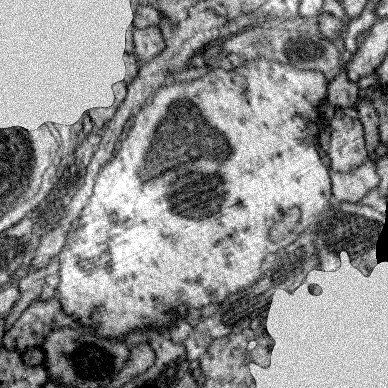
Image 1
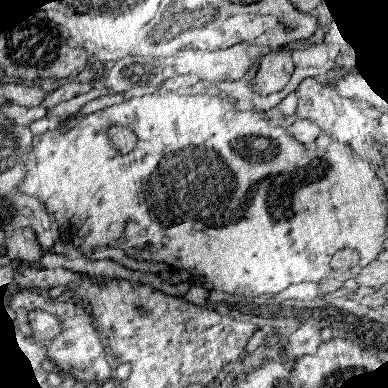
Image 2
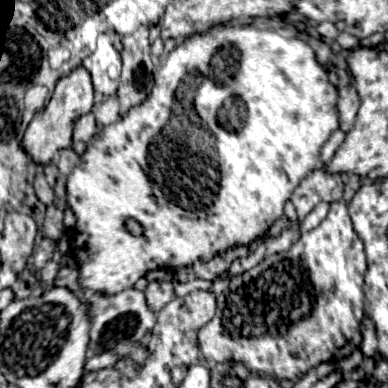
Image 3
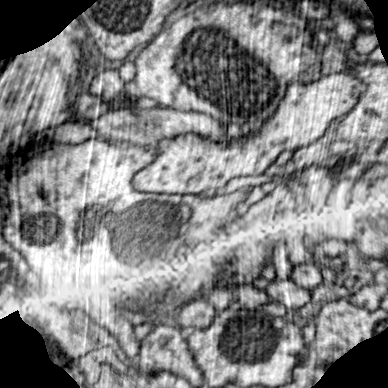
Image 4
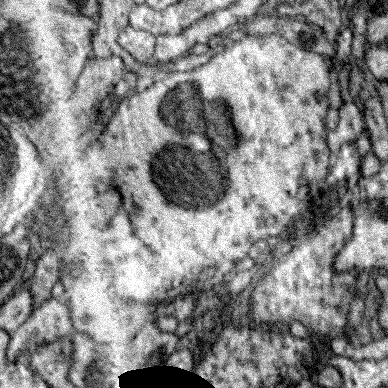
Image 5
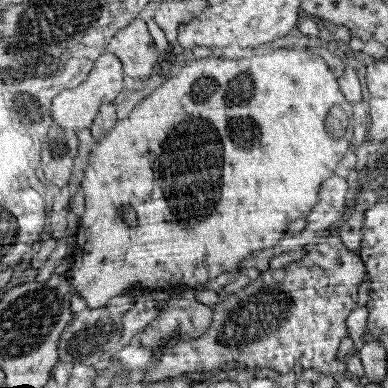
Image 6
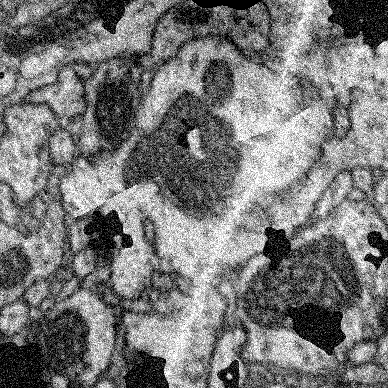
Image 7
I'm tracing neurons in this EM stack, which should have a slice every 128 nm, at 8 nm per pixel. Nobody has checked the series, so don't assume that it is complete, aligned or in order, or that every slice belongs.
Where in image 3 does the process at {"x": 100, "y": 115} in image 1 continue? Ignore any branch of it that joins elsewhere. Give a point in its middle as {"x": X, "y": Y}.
{"x": 74, "y": 95}

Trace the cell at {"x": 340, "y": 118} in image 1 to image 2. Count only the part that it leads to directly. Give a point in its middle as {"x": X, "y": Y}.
{"x": 306, "y": 291}

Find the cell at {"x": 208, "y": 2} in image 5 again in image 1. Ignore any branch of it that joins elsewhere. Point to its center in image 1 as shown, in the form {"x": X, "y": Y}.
{"x": 146, "y": 15}

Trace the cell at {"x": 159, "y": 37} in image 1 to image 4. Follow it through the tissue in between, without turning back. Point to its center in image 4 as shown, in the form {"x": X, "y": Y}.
{"x": 165, "y": 348}

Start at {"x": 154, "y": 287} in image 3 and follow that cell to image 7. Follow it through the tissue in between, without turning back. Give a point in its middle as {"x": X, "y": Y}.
{"x": 172, "y": 301}

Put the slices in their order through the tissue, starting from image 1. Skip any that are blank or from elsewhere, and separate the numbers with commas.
1, 5, 2, 6, 3, 7, 4

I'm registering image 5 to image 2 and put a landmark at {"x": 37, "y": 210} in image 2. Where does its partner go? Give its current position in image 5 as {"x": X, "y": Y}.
{"x": 131, "y": 308}

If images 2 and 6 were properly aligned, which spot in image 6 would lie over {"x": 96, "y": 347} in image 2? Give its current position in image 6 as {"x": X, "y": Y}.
{"x": 270, "y": 369}

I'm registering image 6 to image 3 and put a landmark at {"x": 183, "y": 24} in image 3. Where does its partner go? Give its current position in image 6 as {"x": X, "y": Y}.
{"x": 216, "y": 33}

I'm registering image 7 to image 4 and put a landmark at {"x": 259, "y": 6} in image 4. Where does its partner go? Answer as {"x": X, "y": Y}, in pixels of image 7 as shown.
{"x": 352, "y": 355}

